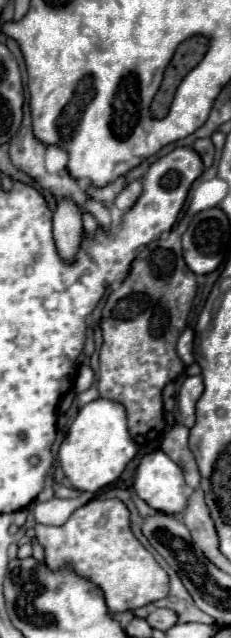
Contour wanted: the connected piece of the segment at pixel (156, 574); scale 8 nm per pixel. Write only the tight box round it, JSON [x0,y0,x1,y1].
[34,499,168,613]

